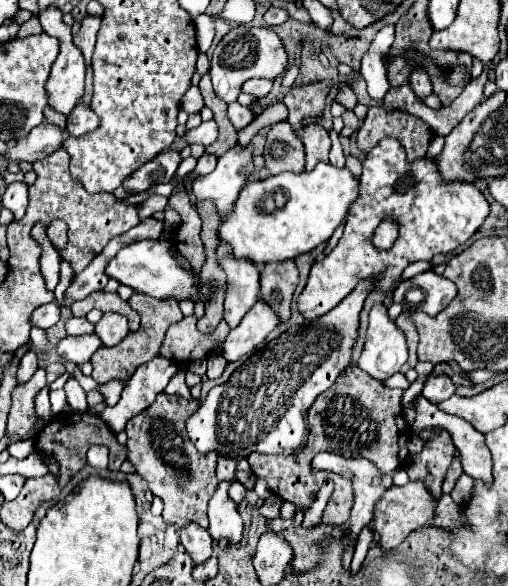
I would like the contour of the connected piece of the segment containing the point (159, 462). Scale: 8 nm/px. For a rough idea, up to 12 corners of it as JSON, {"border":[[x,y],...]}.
{"border":[[163,394],[163,418],[125,426],[127,460],[163,520],[207,528],[217,454],[185,422],[197,400]]}

